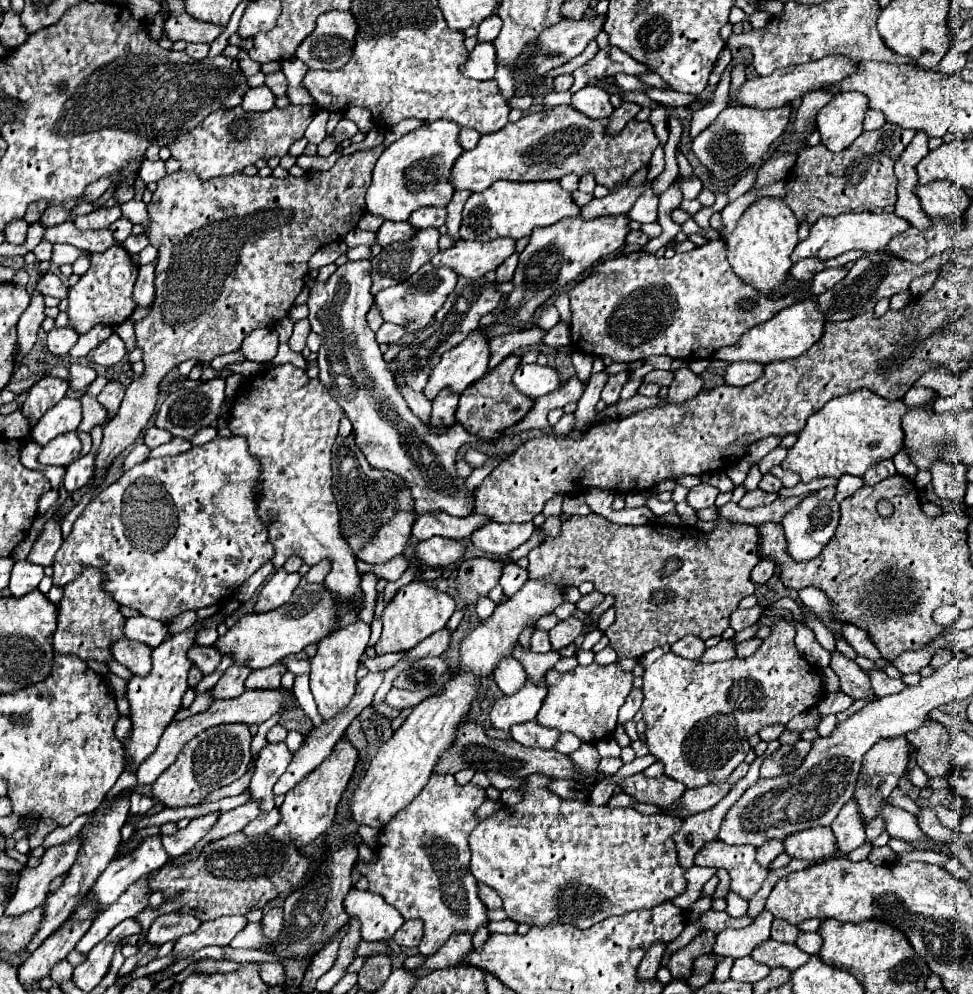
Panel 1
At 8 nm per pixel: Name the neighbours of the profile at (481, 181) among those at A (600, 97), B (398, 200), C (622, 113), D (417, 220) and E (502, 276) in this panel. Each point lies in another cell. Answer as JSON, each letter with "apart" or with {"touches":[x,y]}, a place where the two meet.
{"A":{"touches":[586,114]},"B":{"touches":[451,170]},"C":{"touches":[621,129]},"D":"apart","E":"apart"}

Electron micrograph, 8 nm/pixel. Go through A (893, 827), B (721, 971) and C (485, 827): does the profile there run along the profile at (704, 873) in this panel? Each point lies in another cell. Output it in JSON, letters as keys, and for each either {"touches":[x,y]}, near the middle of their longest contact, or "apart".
{"A":"apart","B":"apart","C":{"touches":[685,885]}}

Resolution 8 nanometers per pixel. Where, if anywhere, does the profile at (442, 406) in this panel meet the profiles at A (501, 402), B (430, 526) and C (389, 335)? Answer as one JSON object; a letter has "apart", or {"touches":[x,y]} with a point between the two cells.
{"A":{"touches":[456,409]},"B":"apart","C":"apart"}

